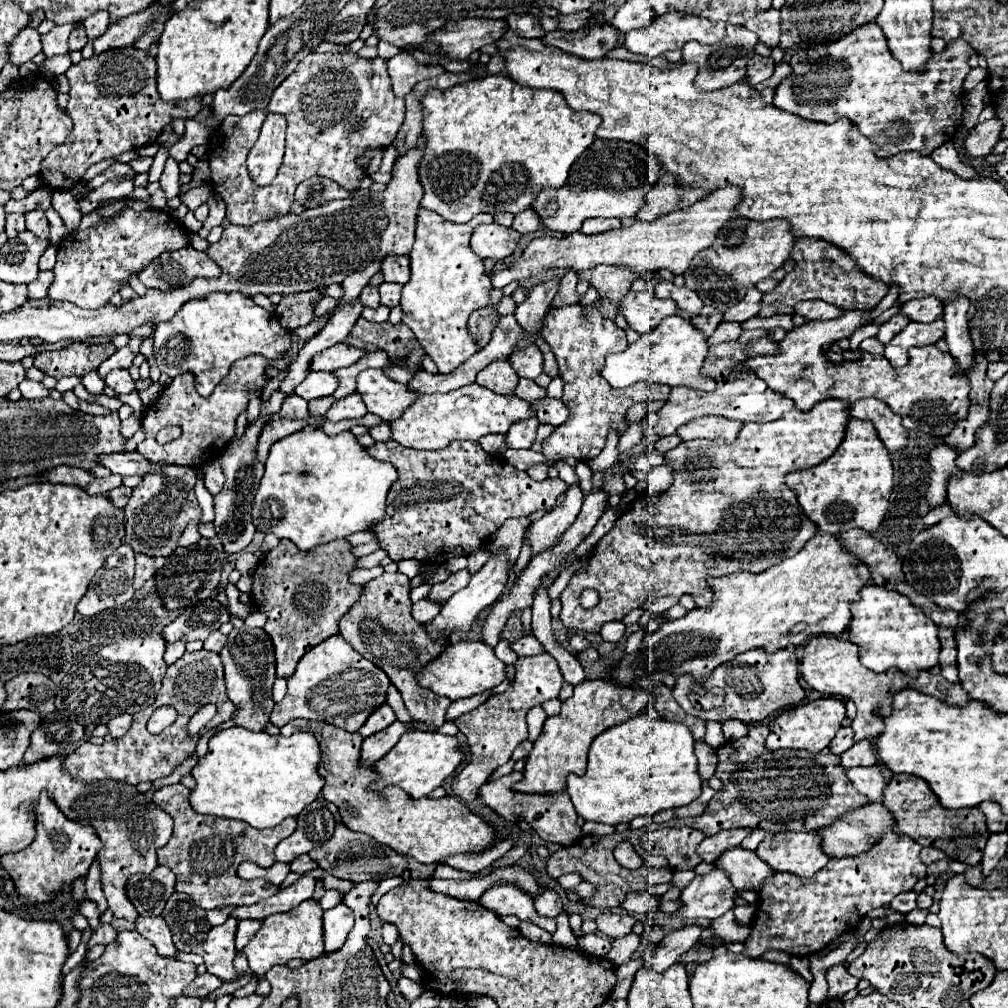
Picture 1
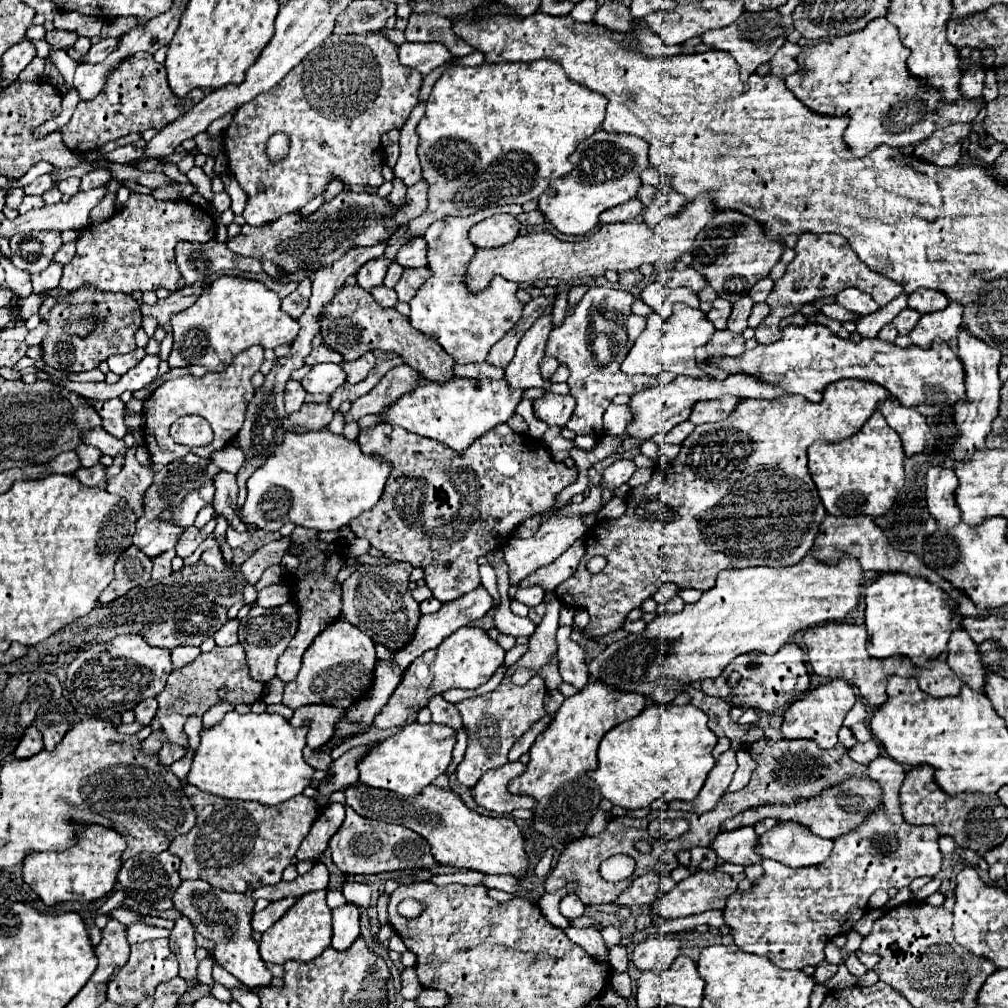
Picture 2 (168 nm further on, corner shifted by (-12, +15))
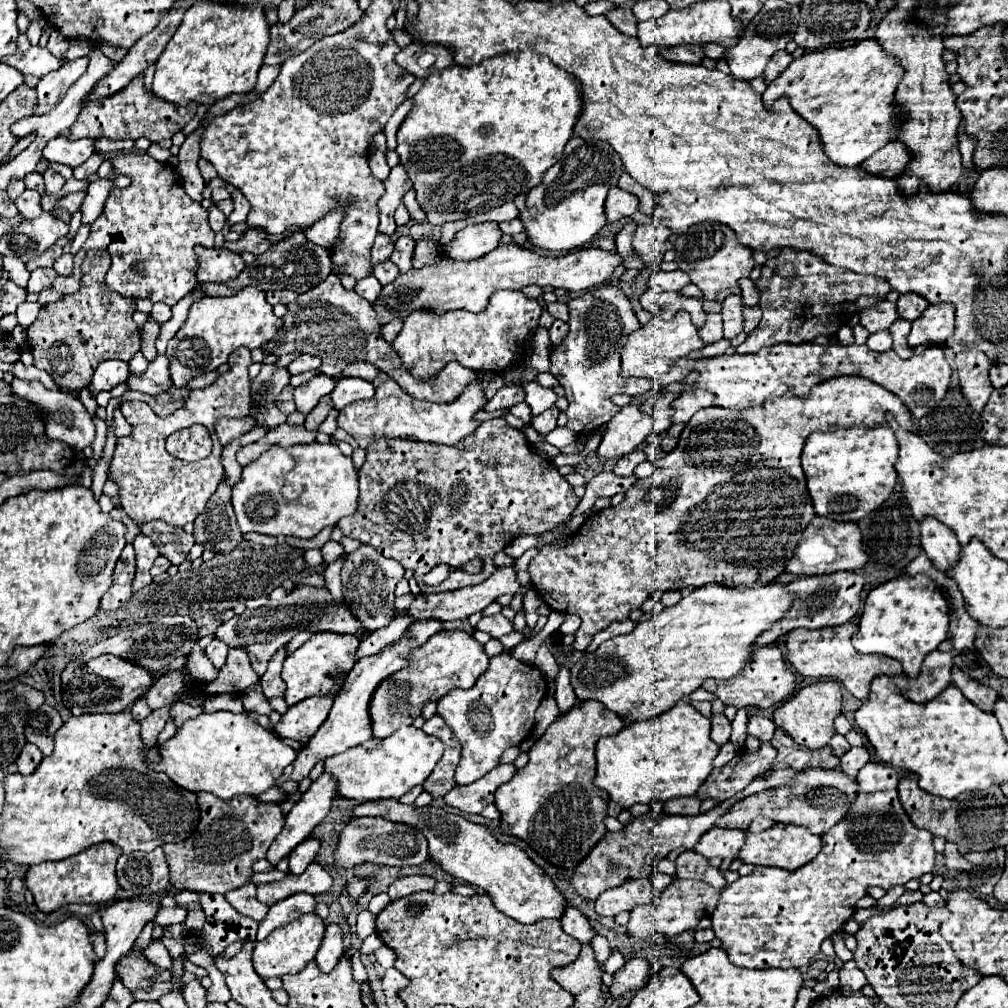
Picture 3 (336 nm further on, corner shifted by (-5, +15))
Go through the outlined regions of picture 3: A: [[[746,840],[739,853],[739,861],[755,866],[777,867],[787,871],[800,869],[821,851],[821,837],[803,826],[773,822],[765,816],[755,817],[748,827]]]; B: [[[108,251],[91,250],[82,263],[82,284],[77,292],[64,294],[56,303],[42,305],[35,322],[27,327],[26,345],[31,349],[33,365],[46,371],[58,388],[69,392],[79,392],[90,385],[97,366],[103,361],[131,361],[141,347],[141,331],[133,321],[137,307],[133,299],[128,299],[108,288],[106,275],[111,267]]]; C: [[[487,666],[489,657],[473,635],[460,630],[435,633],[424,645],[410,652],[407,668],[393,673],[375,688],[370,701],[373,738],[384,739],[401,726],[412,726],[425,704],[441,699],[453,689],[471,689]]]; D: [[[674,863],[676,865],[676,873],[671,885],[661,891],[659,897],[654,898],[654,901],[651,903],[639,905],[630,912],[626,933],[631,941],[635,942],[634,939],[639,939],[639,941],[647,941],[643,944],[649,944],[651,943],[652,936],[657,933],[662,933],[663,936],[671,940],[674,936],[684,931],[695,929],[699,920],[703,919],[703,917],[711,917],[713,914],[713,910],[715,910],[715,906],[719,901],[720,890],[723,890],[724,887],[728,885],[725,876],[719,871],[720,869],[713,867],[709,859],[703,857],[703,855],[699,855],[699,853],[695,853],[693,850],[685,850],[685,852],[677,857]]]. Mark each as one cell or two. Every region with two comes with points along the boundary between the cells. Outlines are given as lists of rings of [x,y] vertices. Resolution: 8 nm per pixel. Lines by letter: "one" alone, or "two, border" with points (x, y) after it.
A: two, border (776, 824), (760, 832), (747, 833)
B: one
C: one
D: two, border (675, 878), (702, 880), (719, 890)

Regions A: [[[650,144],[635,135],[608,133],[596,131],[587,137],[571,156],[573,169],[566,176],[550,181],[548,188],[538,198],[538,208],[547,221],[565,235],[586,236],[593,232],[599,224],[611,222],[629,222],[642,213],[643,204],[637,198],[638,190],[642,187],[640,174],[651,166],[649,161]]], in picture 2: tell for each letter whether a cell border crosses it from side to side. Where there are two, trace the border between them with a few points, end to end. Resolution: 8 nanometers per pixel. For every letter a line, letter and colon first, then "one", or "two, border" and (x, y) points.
A: two, border (637, 198), (632, 198), (622, 204), (607, 208), (598, 216), (599, 223)

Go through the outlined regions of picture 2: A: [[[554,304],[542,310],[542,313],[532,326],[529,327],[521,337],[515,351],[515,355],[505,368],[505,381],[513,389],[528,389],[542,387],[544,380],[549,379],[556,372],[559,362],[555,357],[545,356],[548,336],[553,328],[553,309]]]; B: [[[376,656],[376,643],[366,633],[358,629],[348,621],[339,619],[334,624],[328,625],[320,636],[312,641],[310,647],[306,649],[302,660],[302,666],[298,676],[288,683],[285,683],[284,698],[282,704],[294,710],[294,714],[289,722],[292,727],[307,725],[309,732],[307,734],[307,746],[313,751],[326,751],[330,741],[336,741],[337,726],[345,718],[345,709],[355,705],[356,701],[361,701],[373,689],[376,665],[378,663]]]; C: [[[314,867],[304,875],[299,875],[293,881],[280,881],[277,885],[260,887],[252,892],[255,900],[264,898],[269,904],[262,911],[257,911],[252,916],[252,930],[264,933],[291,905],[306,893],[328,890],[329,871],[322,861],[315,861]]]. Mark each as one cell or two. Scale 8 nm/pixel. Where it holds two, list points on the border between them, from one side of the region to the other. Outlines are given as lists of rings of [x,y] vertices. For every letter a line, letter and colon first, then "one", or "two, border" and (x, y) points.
A: two, border (545, 356), (539, 362), (540, 374), (544, 379)
B: two, border (294, 710), (299, 706), (311, 703), (336, 705), (344, 710)
C: two, border (296, 897), (289, 895), (269, 902)

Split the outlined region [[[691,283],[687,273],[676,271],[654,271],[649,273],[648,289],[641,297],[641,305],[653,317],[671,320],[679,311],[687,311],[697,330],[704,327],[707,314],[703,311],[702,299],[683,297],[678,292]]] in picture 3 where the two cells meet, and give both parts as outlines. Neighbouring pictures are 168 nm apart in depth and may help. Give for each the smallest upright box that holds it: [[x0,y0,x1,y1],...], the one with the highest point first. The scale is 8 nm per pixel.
[[648,271,691,292],[641,288,707,330]]

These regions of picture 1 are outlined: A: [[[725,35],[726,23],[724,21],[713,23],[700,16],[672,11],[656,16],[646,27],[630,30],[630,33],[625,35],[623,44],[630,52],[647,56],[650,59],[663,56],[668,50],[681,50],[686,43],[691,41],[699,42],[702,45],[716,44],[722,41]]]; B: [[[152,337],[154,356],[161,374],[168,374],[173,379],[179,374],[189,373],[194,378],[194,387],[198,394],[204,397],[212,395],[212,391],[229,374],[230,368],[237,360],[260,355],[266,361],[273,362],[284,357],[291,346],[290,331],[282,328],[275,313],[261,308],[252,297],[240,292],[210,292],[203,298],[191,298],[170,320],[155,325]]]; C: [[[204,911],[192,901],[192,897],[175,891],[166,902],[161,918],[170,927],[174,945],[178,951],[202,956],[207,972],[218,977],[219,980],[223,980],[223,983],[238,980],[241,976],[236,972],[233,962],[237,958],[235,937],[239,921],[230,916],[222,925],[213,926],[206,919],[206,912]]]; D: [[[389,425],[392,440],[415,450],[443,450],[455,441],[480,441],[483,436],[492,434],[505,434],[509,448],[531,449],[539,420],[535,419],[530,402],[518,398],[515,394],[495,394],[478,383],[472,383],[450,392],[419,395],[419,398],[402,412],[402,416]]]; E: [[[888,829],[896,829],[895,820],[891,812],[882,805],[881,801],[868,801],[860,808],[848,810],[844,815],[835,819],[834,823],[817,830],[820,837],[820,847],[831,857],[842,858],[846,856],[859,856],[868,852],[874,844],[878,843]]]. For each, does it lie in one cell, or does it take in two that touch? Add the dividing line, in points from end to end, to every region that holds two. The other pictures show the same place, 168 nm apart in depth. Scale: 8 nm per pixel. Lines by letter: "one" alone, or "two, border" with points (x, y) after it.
A: one
B: one
C: one
D: two, border (534, 416), (531, 415), (524, 419), (518, 419), (505, 434)
E: one

